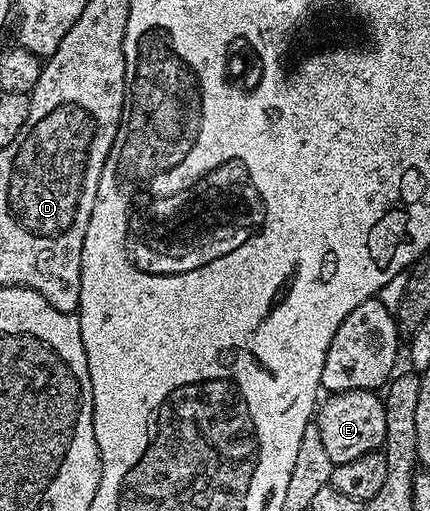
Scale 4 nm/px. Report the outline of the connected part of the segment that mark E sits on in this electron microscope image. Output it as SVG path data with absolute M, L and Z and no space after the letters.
M341 391L327 396L328 400L321 402L314 426L322 433L322 445L326 445L326 453L330 453L330 461L335 465L354 461L371 451L381 450L386 437L386 409L383 398L376 391Z

